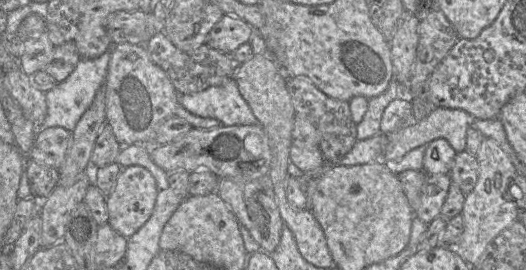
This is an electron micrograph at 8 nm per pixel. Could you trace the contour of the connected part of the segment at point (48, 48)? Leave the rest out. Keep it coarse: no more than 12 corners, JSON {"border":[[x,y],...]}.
{"border":[[47,29],[24,40],[18,59],[27,75],[44,70],[55,46]]}

